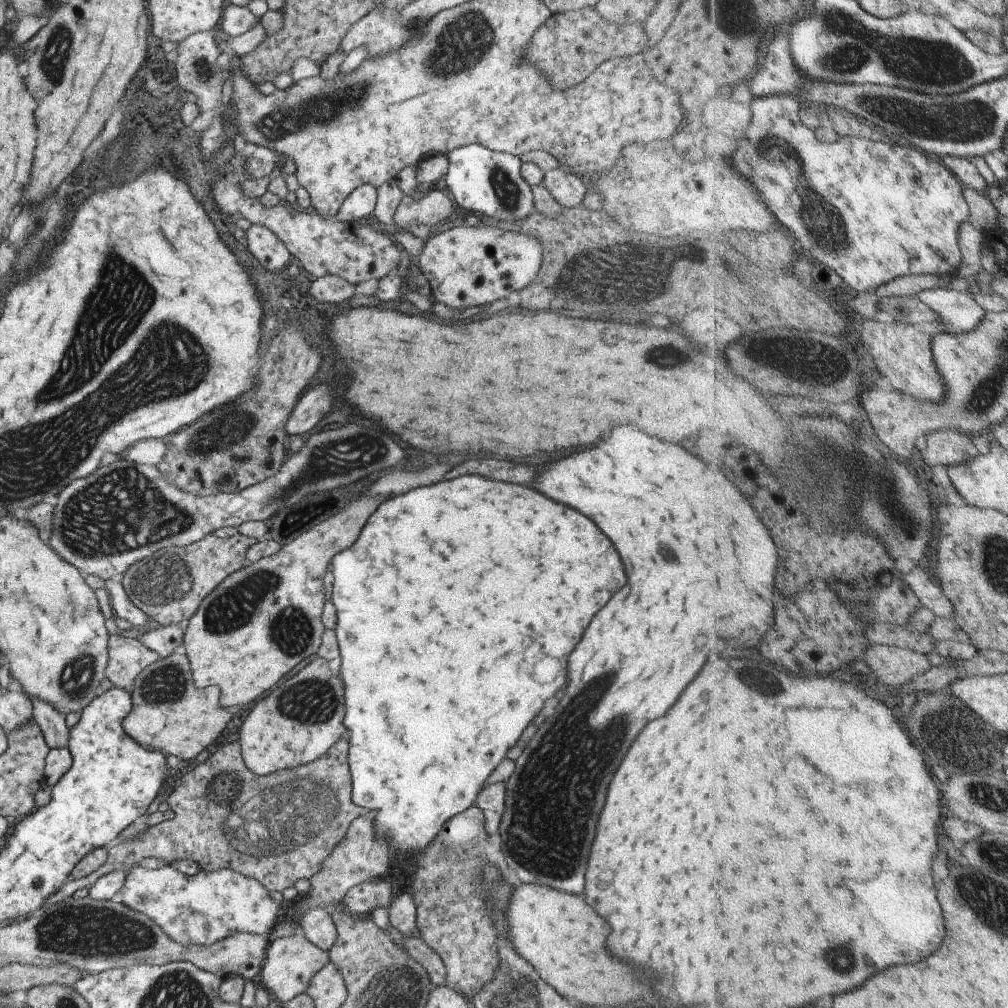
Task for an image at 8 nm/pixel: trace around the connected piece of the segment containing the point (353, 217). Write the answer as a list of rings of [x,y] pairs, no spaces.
[[[362,184],[354,188],[341,203],[333,216],[340,223],[351,223],[365,220],[375,208],[377,192],[373,185]]]

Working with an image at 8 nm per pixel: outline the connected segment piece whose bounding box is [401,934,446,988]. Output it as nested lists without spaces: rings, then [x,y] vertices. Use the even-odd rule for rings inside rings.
[[[419,934],[417,939],[402,938],[404,943],[401,948],[425,969],[433,988],[443,985],[446,981],[446,970],[439,955],[426,946]]]

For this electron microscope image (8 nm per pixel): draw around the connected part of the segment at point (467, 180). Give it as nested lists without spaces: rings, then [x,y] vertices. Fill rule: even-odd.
[[[467,146],[453,150],[448,158],[445,184],[454,204],[469,212],[477,212],[494,220],[519,222],[535,212],[530,186],[521,178],[521,162],[517,156],[485,150],[481,146]]]

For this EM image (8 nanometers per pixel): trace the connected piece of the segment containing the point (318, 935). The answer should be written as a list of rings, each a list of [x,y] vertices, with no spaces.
[[[321,907],[309,909],[302,917],[296,931],[321,950],[326,951],[336,939],[336,928],[329,914]]]

